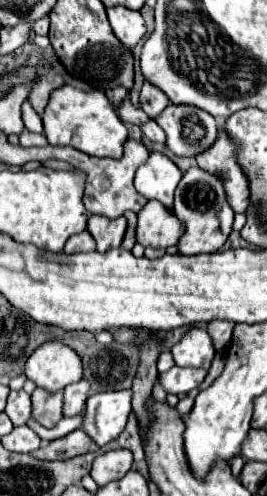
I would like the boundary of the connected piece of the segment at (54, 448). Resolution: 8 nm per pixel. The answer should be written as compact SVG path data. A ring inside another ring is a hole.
M75 429L73 433L69 433L61 439L49 441L43 447L35 449L31 453L31 457L55 461L55 459L71 459L71 457L77 457L77 455L83 455L89 451L97 451L97 449L99 447L91 441L91 437L83 429Z

